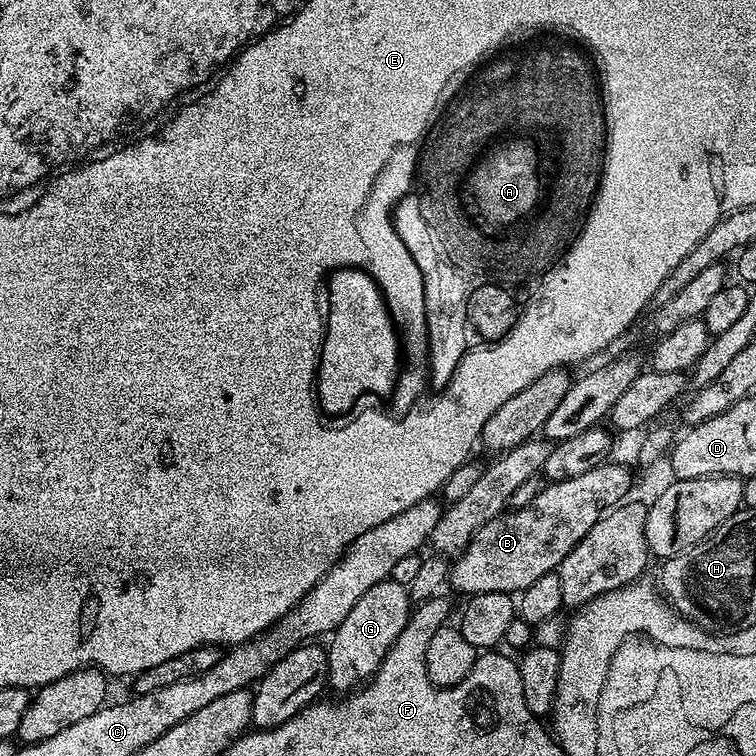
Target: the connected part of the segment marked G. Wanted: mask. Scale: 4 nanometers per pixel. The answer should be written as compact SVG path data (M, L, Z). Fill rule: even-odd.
M391 578L378 582L378 586L370 586L370 590L366 590L366 594L354 602L354 610L350 610L336 631L331 633L329 640L332 641L327 641L327 687L337 688L337 693L347 694L371 680L379 670L382 658L386 658L390 646L394 646L398 634L402 634L407 626L413 607L409 589Z

